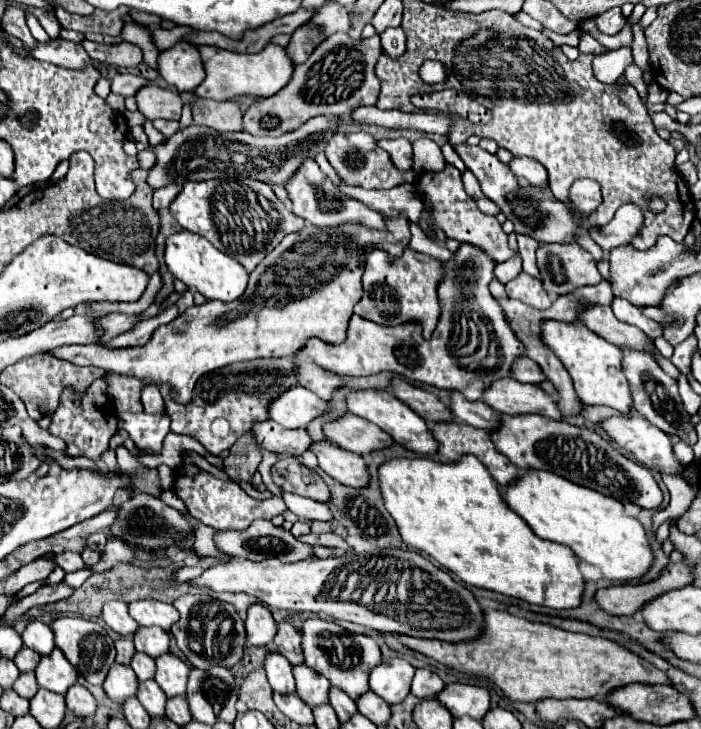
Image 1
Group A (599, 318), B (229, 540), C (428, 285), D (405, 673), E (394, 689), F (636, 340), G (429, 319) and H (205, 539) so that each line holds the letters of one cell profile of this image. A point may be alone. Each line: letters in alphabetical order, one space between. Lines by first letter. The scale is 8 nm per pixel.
A F
B
C G
D E
H

